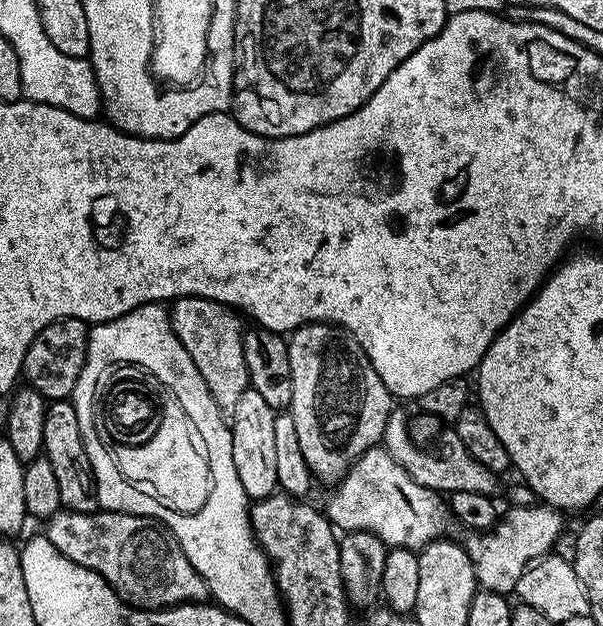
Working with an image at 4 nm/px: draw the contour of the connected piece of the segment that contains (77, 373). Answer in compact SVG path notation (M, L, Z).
M58 319L53 321L53 325L45 325L45 329L41 329L41 333L37 333L37 337L33 337L33 341L25 353L22 378L25 380L26 386L37 389L37 393L41 393L43 398L48 401L70 399L73 389L77 385L77 377L81 377L81 369L85 365L88 334L88 323L80 319Z

